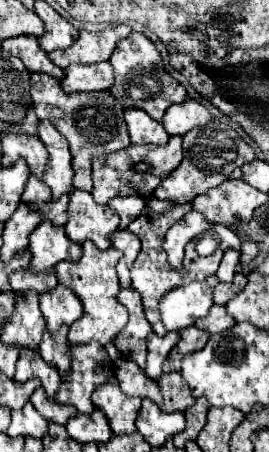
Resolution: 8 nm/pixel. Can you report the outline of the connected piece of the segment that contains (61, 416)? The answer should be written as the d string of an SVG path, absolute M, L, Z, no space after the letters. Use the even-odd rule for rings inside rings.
M40 387L34 391L30 403L36 407L36 411L50 423L58 423L58 425L66 426L70 417L76 417L76 411L72 411L72 407L60 407L58 403L50 401L44 391L40 391Z

